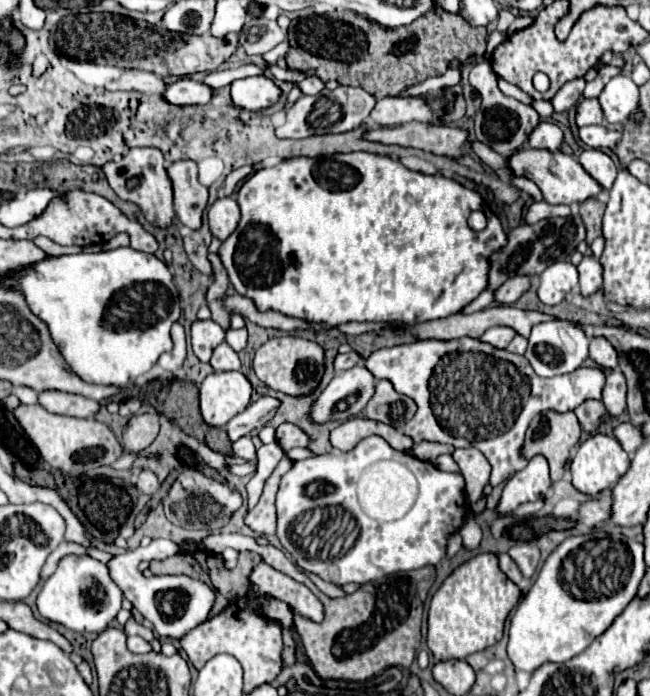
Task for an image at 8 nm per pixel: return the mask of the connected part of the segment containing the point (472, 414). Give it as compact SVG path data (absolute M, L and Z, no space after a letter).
M462 338L462 340L450 340L450 342L418 340L412 344L382 348L374 352L364 362L364 366L376 378L390 380L396 392L410 396L417 404L418 409L414 417L404 426L404 432L416 444L422 440L428 440L428 442L452 444L454 448L470 448L470 446L478 448L492 466L490 486L498 486L510 480L516 472L520 472L528 464L528 460L520 456L520 446L524 442L524 432L528 428L528 422L536 414L540 414L542 410L568 412L588 398L600 400L602 386L604 386L604 372L596 366L578 368L570 374L562 374L554 378L542 378L532 370L530 362L524 356L510 354L508 350L498 350L474 338Z

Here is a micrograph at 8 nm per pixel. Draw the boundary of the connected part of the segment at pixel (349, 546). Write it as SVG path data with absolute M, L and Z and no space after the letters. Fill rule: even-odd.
M378 436L364 438L356 452L334 452L300 460L280 482L276 536L304 570L338 586L348 582L364 584L386 574L438 564L446 554L448 536L458 532L466 520L464 482L462 474L442 472L430 462L424 462L424 468L416 466L414 456L394 450ZM408 458L412 458L414 466L408 466ZM384 460L386 464L408 466L418 484L416 498L408 510L388 504L388 510L392 510L388 520L378 518L376 510L372 514L360 498L362 474Z

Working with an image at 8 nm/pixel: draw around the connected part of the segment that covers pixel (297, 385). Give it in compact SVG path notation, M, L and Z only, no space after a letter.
M280 336L262 344L256 354L252 368L256 376L272 390L284 392L288 396L308 396L316 390L324 374L324 348L312 340L298 336Z

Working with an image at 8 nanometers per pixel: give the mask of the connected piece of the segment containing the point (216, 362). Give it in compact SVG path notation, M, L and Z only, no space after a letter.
M222 342L220 346L214 348L210 366L218 372L220 370L240 370L240 360L238 360L238 354L226 342Z

